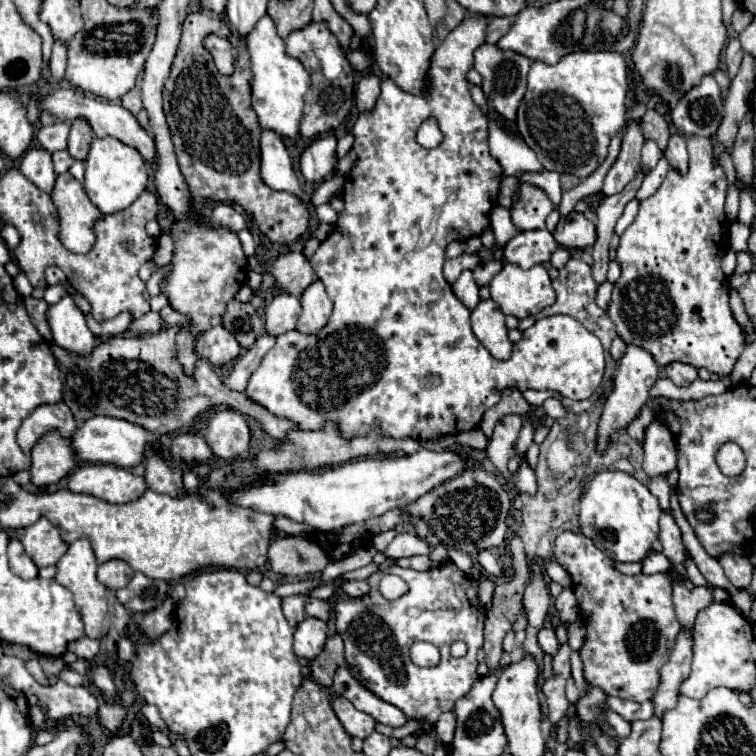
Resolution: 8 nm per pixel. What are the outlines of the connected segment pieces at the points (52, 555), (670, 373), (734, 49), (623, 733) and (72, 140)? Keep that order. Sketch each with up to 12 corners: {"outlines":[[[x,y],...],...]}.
{"outlines":[[[47,518],[15,538],[39,568],[57,564],[67,544]],[[671,362],[665,376],[677,386],[697,380],[697,368],[685,362]],[[729,40],[725,64],[731,80],[743,56],[741,42]],[[603,710],[619,740],[631,734],[631,724],[619,714]],[[75,120],[69,134],[69,154],[85,160],[93,130],[85,120]]]}

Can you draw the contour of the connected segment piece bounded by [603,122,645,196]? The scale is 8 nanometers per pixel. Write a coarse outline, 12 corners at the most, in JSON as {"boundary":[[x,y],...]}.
{"boundary":[[631,122],[621,152],[605,176],[605,196],[623,188],[641,170],[639,124]]}

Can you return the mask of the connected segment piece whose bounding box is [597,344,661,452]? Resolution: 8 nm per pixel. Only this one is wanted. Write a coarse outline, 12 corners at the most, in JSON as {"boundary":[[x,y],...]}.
{"boundary":[[627,344],[599,422],[599,452],[637,418],[659,378],[645,348]]}

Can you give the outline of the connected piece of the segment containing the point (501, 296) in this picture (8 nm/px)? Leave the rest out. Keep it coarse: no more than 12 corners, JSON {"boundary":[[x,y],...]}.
{"boundary":[[505,262],[491,300],[519,320],[555,300],[543,264]]}

